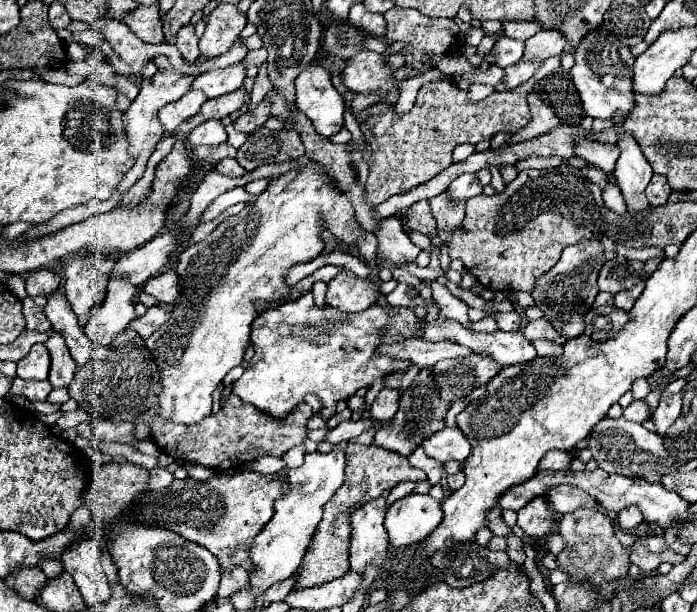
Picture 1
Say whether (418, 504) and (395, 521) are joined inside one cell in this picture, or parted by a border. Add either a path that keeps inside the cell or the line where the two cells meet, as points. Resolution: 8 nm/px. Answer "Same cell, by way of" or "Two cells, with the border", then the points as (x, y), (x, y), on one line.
Same cell, by way of (406, 516)

